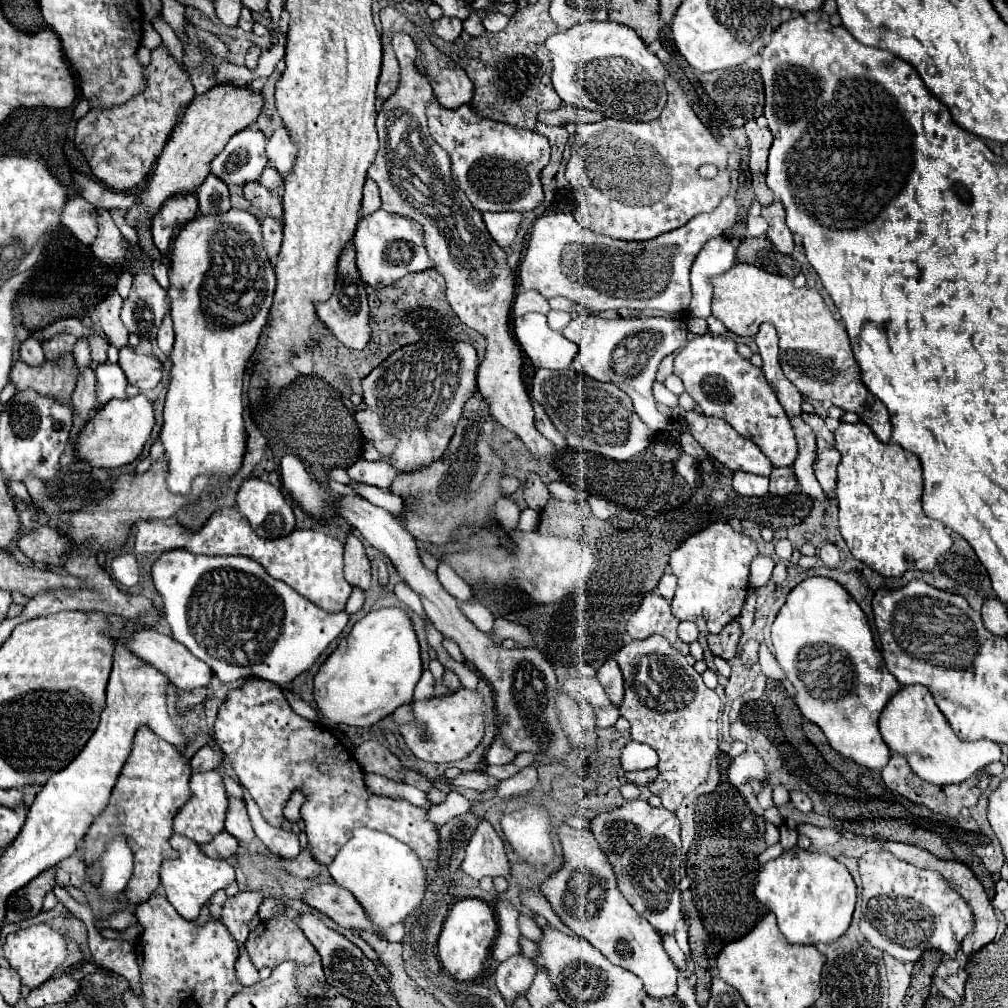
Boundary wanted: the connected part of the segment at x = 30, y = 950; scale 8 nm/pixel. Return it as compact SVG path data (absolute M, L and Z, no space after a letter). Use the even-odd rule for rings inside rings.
M34 924L34 926L22 928L14 934L8 934L6 944L4 944L6 960L20 974L22 984L28 988L38 988L40 984L44 984L54 974L54 970L60 968L66 954L68 954L66 938L50 924Z

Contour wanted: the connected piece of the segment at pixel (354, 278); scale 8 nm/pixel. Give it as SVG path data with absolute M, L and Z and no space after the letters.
M348 244L338 262L338 274L336 274L336 288L330 300L326 302L316 302L316 314L322 320L322 324L348 348L362 350L368 340L370 340L370 326L368 326L368 294L366 294L366 284L362 282L362 276L356 266L356 250L352 244Z

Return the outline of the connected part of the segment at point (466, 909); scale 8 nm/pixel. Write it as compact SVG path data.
M460 900L452 906L450 914L444 920L440 938L438 938L438 958L450 976L456 980L474 980L482 974L494 938L498 934L498 924L490 904L484 900Z

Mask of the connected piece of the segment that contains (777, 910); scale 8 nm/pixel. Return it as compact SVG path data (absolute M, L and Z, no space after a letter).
M790 848L760 868L754 894L770 912L774 912L780 932L790 944L830 944L850 926L856 884L848 868L832 856Z

